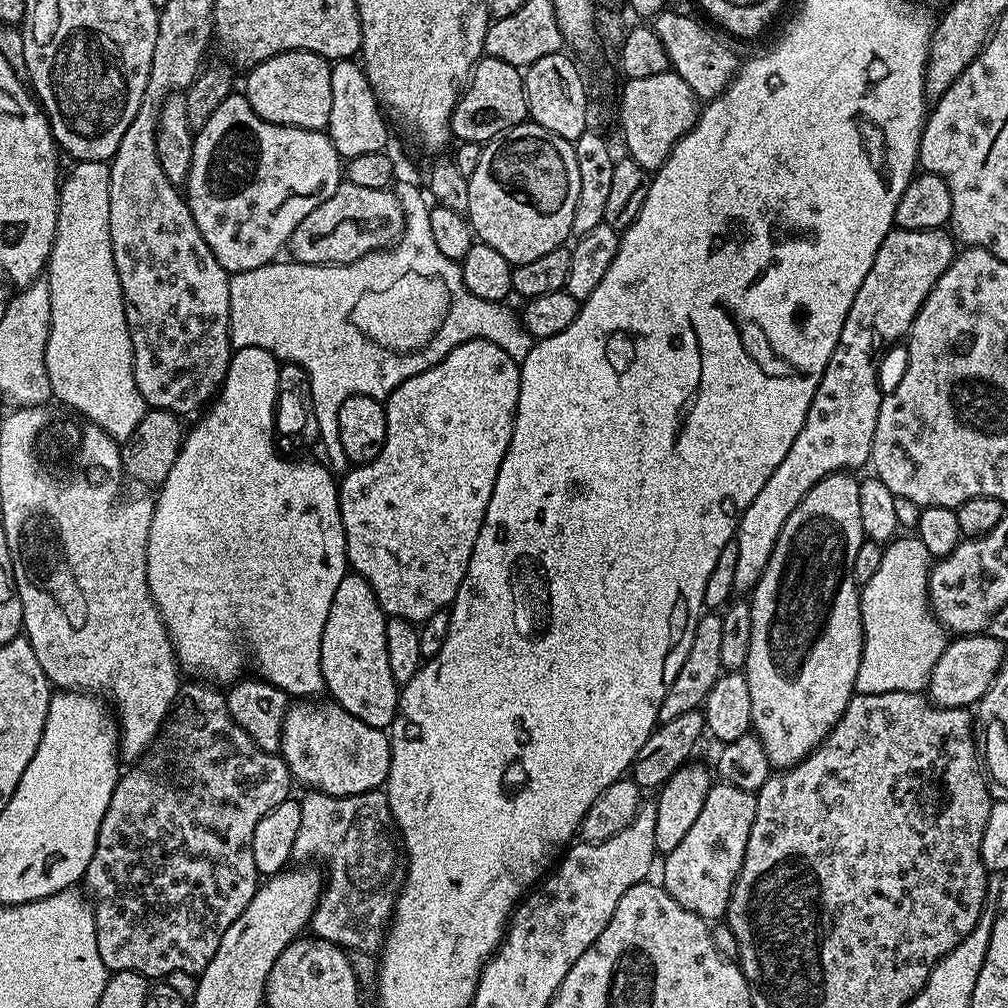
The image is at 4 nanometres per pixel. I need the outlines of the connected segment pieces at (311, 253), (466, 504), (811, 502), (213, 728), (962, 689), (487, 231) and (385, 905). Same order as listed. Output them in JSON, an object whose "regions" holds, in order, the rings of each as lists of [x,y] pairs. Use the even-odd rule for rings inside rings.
{"regions":[[[[347,182],[341,183],[338,190],[334,190],[334,194],[330,198],[326,198],[326,202],[322,202],[322,206],[318,206],[318,210],[310,210],[310,214],[306,214],[306,218],[302,218],[302,222],[298,222],[298,226],[294,230],[294,234],[288,239],[286,248],[290,253],[291,259],[298,264],[352,264],[358,258],[362,258],[371,252],[379,252],[381,248],[391,248],[401,236],[404,235],[404,211],[398,202],[395,191],[383,188],[382,190],[370,190],[367,186],[354,186]]],[[[485,340],[462,342],[462,346],[450,350],[450,354],[442,358],[442,362],[430,366],[430,370],[422,370],[422,374],[414,374],[414,378],[406,378],[402,386],[398,386],[389,394],[384,404],[386,442],[382,446],[382,454],[378,454],[378,458],[374,458],[369,464],[349,467],[343,473],[338,487],[348,563],[355,575],[365,576],[371,582],[374,594],[380,603],[380,609],[389,617],[397,616],[403,620],[423,622],[429,620],[434,614],[445,611],[458,594],[458,586],[462,586],[462,578],[466,578],[466,566],[470,566],[470,554],[474,554],[474,542],[478,542],[478,530],[482,530],[490,494],[494,494],[494,482],[498,478],[502,458],[510,446],[512,424],[516,420],[519,389],[519,363],[514,358],[510,358],[506,350],[494,346],[494,342]]],[[[847,471],[835,472],[826,478],[822,478],[814,487],[798,502],[794,514],[786,518],[782,530],[776,539],[774,550],[770,554],[768,564],[760,581],[750,593],[752,606],[752,629],[750,630],[750,654],[746,658],[742,669],[746,678],[746,686],[750,686],[750,706],[752,707],[752,727],[755,735],[760,737],[762,746],[766,750],[766,758],[772,763],[773,769],[787,770],[801,764],[808,755],[819,746],[826,737],[832,733],[832,727],[839,722],[846,706],[852,697],[857,695],[856,679],[858,678],[858,666],[862,662],[864,653],[864,623],[860,613],[861,585],[854,578],[854,558],[858,554],[858,546],[862,546],[865,540],[864,527],[862,526],[862,509],[858,502],[860,493],[860,480]]],[[[208,682],[192,683],[196,684],[181,683],[176,703],[166,724],[167,731],[177,732],[181,736],[176,749],[172,752],[173,758],[176,759],[176,784],[164,784],[163,778],[148,768],[136,768],[133,772],[125,771],[110,798],[110,806],[106,806],[106,814],[98,830],[94,858],[90,858],[90,866],[84,875],[83,883],[88,884],[89,890],[92,891],[90,900],[96,914],[98,954],[102,954],[102,962],[109,973],[130,970],[149,978],[165,978],[172,971],[198,974],[203,970],[210,962],[210,958],[214,958],[214,950],[218,950],[218,942],[222,942],[222,934],[230,930],[230,922],[234,922],[234,918],[238,918],[238,914],[246,910],[250,898],[254,898],[256,893],[258,873],[254,866],[254,826],[258,826],[260,819],[270,814],[274,806],[278,806],[293,795],[294,781],[283,756],[262,750],[252,741],[250,734],[246,734],[246,730],[242,730],[242,726],[234,722],[232,712],[229,711],[230,700],[228,704],[219,687]]],[[[991,634],[957,635],[949,639],[942,658],[934,666],[928,679],[926,695],[940,708],[968,708],[979,705],[981,698],[990,690],[1000,667],[1006,663],[1005,641]]],[[[525,122],[506,130],[500,136],[488,141],[480,150],[478,166],[474,169],[474,174],[468,177],[469,182],[469,210],[467,218],[472,223],[472,231],[475,239],[486,246],[494,246],[502,258],[506,258],[512,265],[534,262],[534,258],[542,258],[542,254],[550,254],[550,250],[561,247],[565,243],[564,239],[572,236],[572,223],[574,222],[574,206],[578,206],[578,158],[573,141],[562,138],[550,130],[531,122]]],[[[312,790],[307,795],[300,800],[302,826],[298,826],[298,838],[294,838],[292,854],[297,861],[321,860],[328,867],[328,878],[323,881],[320,901],[312,915],[311,935],[331,944],[339,944],[345,950],[375,953],[384,943],[406,871],[402,841],[396,831],[387,795],[380,790],[353,796],[328,796]]]]}

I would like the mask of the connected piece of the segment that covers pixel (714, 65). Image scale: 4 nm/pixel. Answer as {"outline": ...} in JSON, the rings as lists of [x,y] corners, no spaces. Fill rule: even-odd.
{"outline":[[[665,10],[655,17],[654,27],[668,55],[671,71],[677,72],[682,82],[694,90],[697,101],[707,102],[728,89],[738,71],[738,59],[710,29],[703,28],[696,19],[695,15],[683,16]]]}

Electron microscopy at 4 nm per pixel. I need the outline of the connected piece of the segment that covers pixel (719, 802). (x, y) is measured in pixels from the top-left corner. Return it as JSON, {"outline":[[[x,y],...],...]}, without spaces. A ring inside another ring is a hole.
{"outline":[[[713,783],[686,838],[663,857],[662,886],[678,906],[686,906],[686,910],[709,922],[715,922],[719,916],[720,919],[727,917],[730,894],[742,870],[742,858],[746,854],[746,842],[750,838],[750,826],[754,826],[755,813],[755,792],[747,792],[733,784]]]}

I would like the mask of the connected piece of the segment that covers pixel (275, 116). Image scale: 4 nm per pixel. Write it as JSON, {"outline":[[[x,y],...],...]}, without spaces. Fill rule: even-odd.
{"outline":[[[283,52],[274,58],[270,58],[266,62],[256,65],[247,73],[248,89],[246,95],[250,106],[254,110],[254,114],[258,114],[258,118],[262,118],[266,122],[274,122],[278,126],[294,126],[295,128],[305,128],[306,130],[314,130],[315,132],[327,129],[330,122],[330,74],[332,73],[332,64],[325,60],[324,57],[314,54],[313,52]]]}

